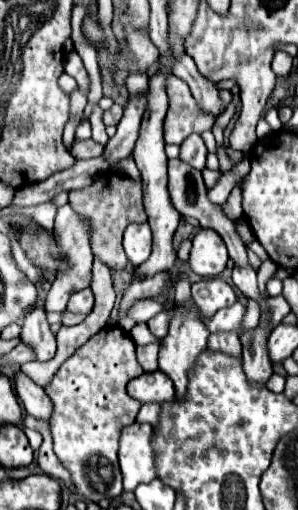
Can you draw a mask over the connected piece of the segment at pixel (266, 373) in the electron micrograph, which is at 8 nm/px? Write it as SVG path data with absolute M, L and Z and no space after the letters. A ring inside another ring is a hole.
M257 326L251 332L241 336L243 342L243 372L251 384L265 386L265 382L273 374L273 366L267 356L267 332L265 328Z

